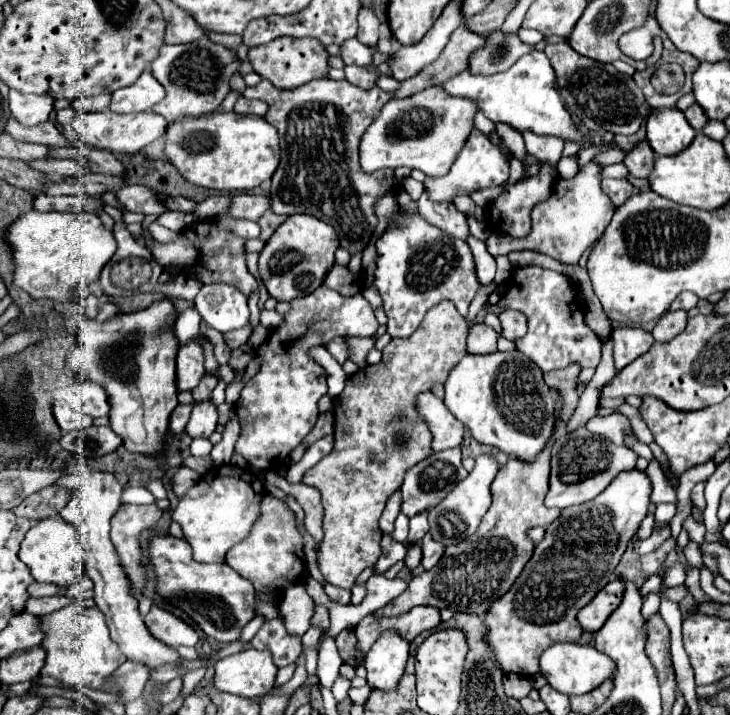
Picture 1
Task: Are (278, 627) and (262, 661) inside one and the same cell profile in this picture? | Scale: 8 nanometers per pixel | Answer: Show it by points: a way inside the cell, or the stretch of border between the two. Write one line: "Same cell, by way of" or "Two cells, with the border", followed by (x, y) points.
Two cells, with the border (250, 647), (255, 648), (256, 650), (269, 651), (269, 653), (271, 653), (272, 655), (274, 664), (279, 669)

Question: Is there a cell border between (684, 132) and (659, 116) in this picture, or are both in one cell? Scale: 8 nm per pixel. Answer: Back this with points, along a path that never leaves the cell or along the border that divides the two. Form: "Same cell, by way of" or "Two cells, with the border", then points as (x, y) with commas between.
Same cell, by way of (684, 128)

